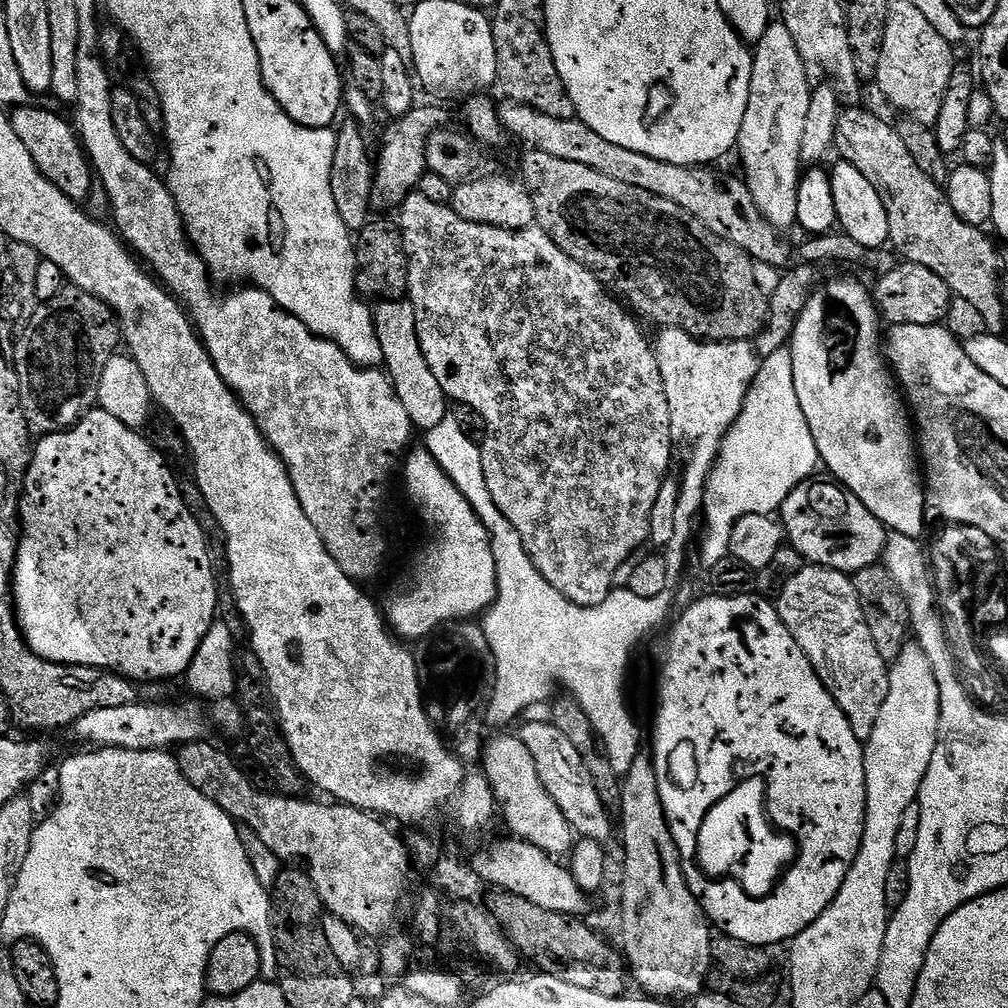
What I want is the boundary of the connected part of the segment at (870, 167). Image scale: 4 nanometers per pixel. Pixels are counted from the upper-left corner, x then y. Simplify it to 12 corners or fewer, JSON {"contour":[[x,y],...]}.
{"contour":[[840,113],[834,148],[878,190],[888,239],[999,333],[1000,256],[899,131]]}

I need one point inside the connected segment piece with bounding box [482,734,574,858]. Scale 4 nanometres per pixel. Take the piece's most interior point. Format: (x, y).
(532, 816)

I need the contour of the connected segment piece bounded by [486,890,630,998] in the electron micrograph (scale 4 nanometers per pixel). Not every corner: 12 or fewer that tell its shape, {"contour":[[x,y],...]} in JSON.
{"contour":[[496,890],[486,911],[541,972],[618,998],[619,951],[583,919]]}

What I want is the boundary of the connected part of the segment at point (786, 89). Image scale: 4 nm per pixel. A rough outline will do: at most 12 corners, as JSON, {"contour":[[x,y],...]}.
{"contour":[[783,22],[752,52],[738,153],[758,210],[796,224],[808,71]]}

